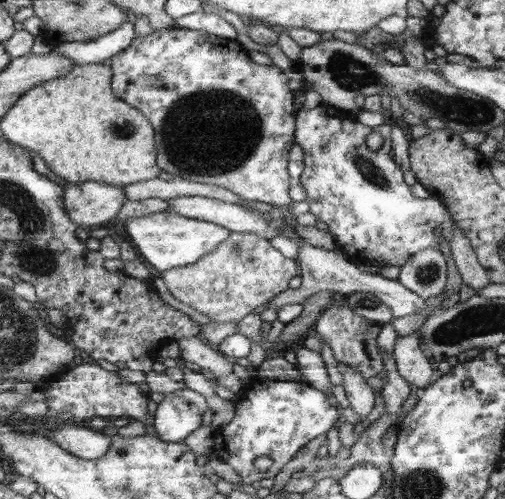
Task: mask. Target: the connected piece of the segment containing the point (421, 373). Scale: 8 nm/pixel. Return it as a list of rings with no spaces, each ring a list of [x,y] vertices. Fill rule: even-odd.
[[[417,330],[413,334],[401,336],[393,348],[399,373],[419,391],[429,387],[429,381],[437,377],[437,370],[431,367],[433,362],[421,348],[421,341],[421,332]]]

